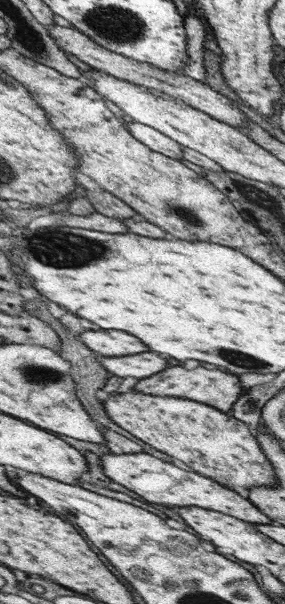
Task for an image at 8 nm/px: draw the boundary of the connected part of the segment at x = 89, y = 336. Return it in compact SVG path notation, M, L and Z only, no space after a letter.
M91 330L91 332L83 332L79 339L93 352L102 356L129 356L129 354L147 352L147 346L127 332Z

